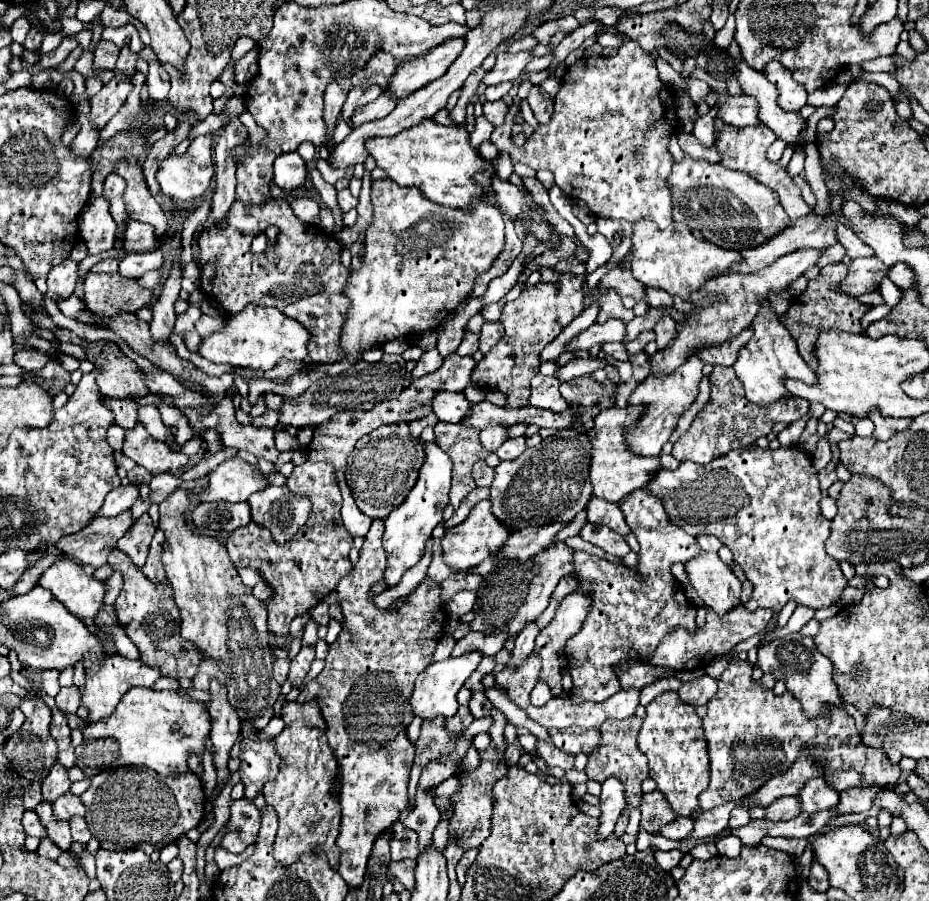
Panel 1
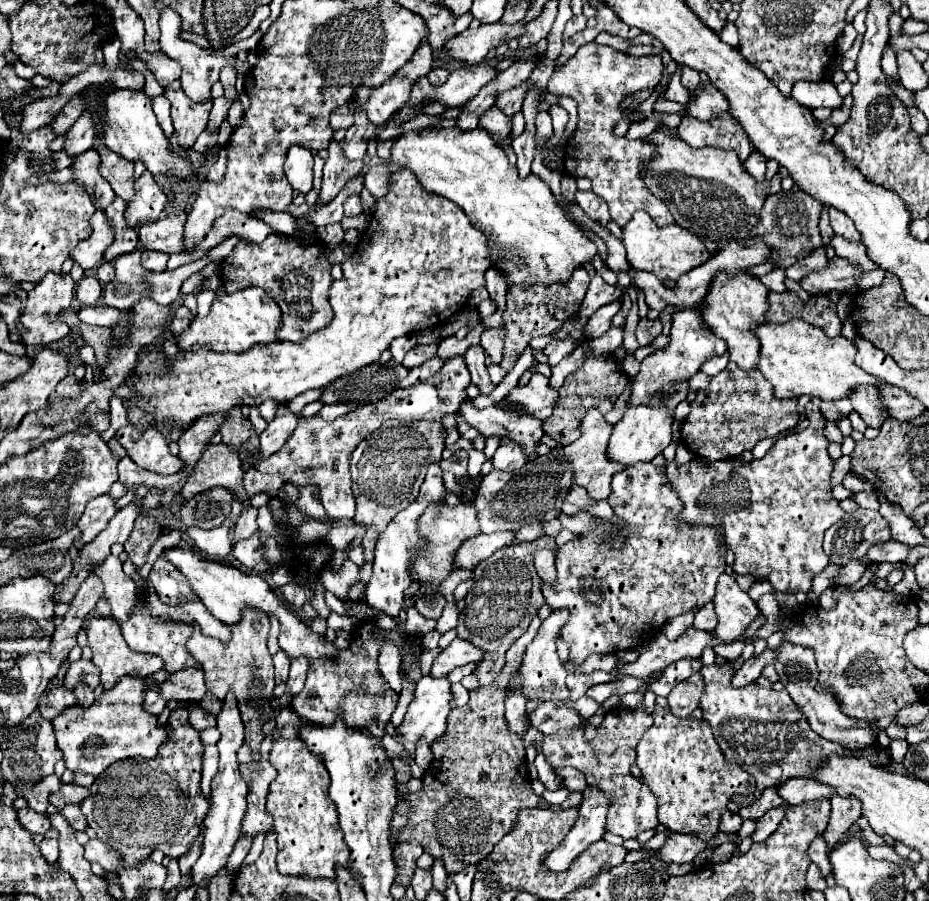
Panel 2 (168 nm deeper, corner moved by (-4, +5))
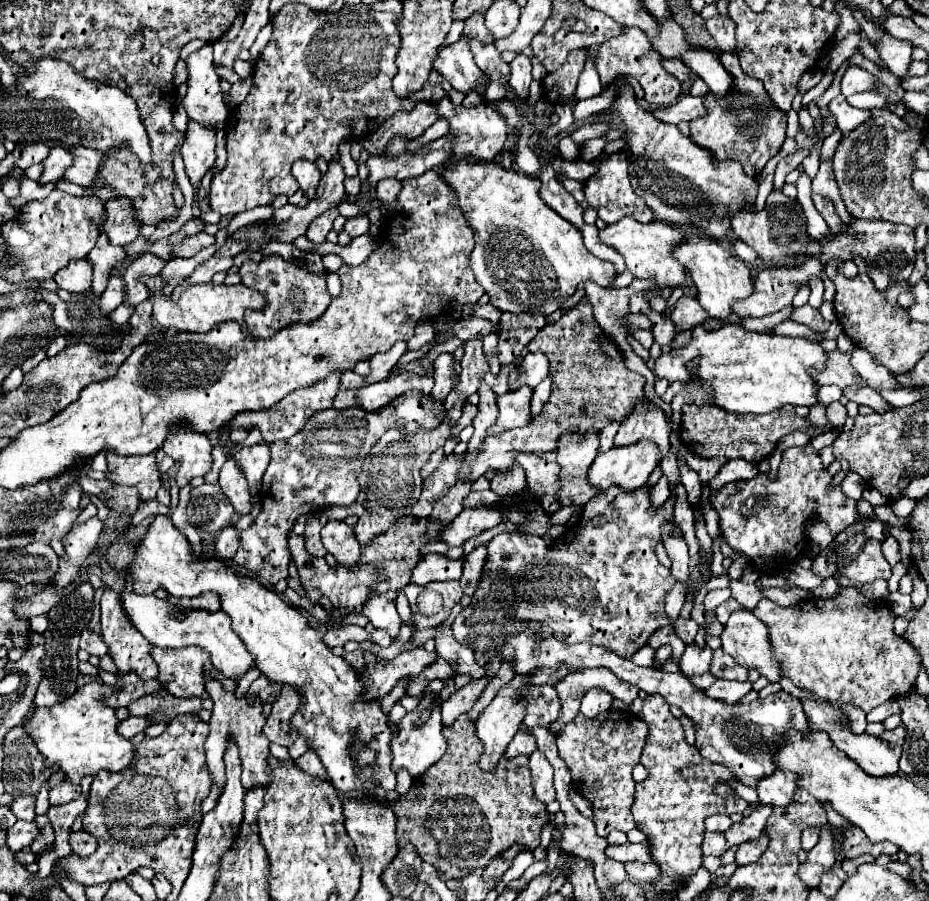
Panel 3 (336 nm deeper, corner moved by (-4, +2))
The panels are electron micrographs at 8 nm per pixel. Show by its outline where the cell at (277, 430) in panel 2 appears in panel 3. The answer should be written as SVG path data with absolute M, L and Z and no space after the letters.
M262 441L262 443L256 443L252 447L244 447L240 453L234 455L236 461L242 465L242 471L248 479L248 485L250 485L250 493L252 495L258 495L260 493L260 481L262 481L262 475L270 463L270 443Z

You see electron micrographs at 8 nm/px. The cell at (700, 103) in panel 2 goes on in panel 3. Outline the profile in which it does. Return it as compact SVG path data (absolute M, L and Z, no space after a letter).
M684 95L682 99L678 99L672 107L660 107L654 111L656 119L664 121L664 123L672 123L678 125L680 121L692 121L698 119L700 115L704 115L706 107L704 107L704 97L694 97L694 95Z

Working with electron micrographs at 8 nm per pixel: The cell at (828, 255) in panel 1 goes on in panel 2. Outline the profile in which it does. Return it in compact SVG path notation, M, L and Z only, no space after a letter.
M780 190L776 194L768 194L758 224L750 230L750 240L752 238L762 238L764 244L770 248L770 256L768 260L772 260L776 266L780 268L788 268L792 266L798 258L810 254L814 248L822 246L822 238L820 232L816 228L818 220L816 220L816 210L822 210L824 204L818 200L814 200L812 196L808 196L806 192L800 190Z

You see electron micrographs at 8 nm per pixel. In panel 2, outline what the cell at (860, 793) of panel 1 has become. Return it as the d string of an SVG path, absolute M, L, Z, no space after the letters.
M832 796L832 810L828 816L828 826L824 830L824 840L828 844L828 852L844 838L850 826L860 818L860 804L856 800L844 800L840 796Z

